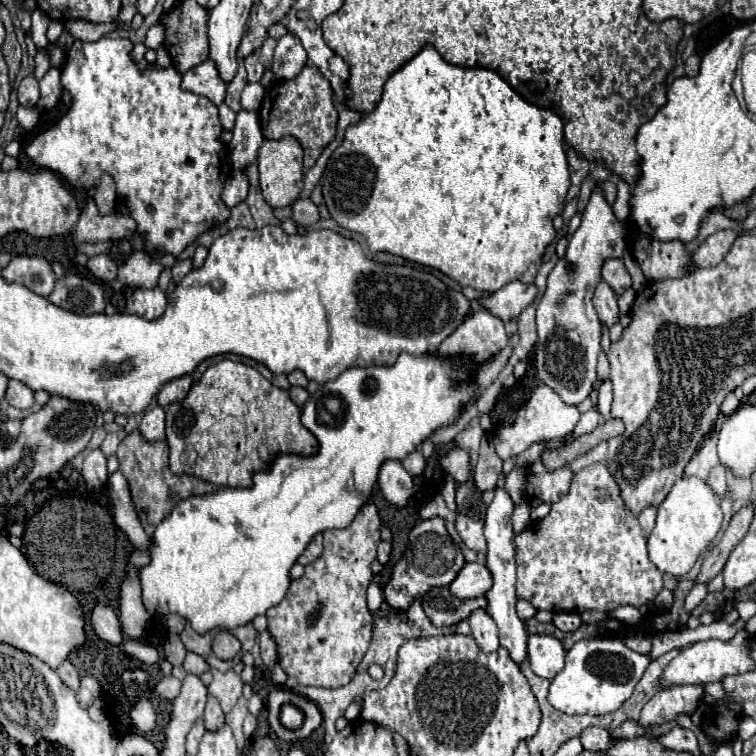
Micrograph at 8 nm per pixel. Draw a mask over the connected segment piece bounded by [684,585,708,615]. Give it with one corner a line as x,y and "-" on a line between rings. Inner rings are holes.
694,585
692,587
692,591
686,595
686,601
684,601
684,609
686,609
686,613
688,615
692,615
692,609
706,597
706,585
704,587
700,587
700,585

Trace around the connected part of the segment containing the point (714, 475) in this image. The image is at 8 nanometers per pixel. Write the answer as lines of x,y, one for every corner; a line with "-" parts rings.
716,465
710,475
708,475
708,485
714,489
716,495
724,495
726,493
726,469
724,465

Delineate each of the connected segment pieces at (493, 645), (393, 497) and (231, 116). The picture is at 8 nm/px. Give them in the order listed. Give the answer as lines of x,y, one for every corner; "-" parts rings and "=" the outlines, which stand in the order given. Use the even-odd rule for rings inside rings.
486,609
472,611
472,615
468,617
468,623
470,623
470,633
482,651
492,653
500,647
498,645
498,627
=
384,461
378,473
378,485
382,489
382,495
398,505
404,507
412,495
412,475
402,467
400,461
=
222,103
220,105
220,121
222,121
224,129
232,129
234,127
234,119
236,119
236,113
226,103

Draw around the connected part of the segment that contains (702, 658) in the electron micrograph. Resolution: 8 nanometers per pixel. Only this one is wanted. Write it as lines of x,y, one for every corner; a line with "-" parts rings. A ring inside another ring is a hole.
738,631
736,637
730,641
708,639
708,641
700,641
690,647
684,647
680,651
680,655
674,657
666,665
666,669
660,677
660,685
664,689
676,687
676,685
706,685
712,681
720,681
724,675
736,675
736,673
750,671
754,667
754,663
748,655
748,639
750,639
750,635
746,631

